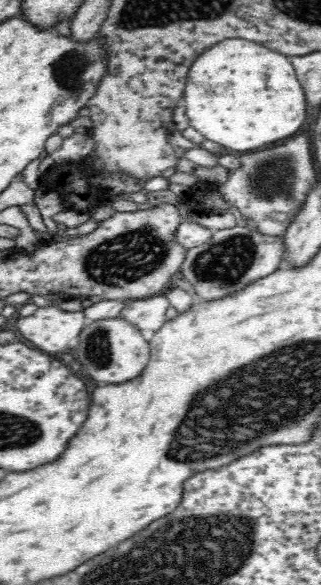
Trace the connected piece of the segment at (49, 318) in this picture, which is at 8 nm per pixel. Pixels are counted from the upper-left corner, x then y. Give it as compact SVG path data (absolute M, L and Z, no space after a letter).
M37 307L33 316L17 320L17 330L47 355L61 358L74 344L86 324L84 312L63 312L53 307Z

